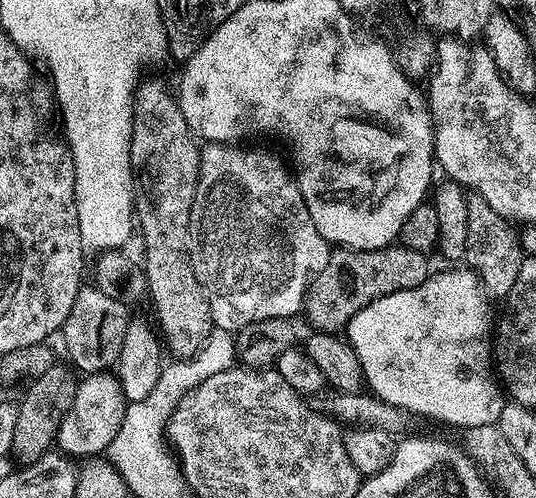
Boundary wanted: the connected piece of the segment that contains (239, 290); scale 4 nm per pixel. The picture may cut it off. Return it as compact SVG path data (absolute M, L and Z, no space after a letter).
M211 142L201 147L198 155L198 187L196 188L196 200L190 209L190 259L194 275L202 289L206 291L210 299L210 315L215 327L220 330L237 332L244 329L248 324L256 320L268 320L269 318L294 318L301 315L304 310L304 299L307 297L311 283L317 278L319 272L328 264L332 253L331 243L316 232L316 224L312 224L312 216L304 204L301 194L296 192L296 182L291 171L282 167L278 158L265 154L262 150L241 150L243 147L238 144L223 144Z

